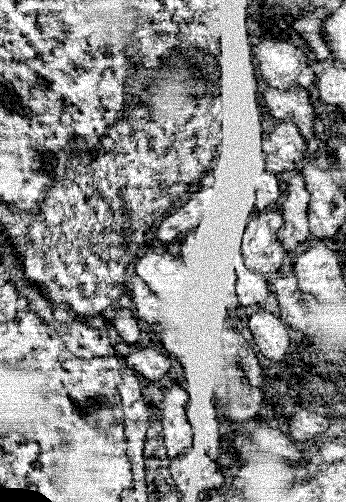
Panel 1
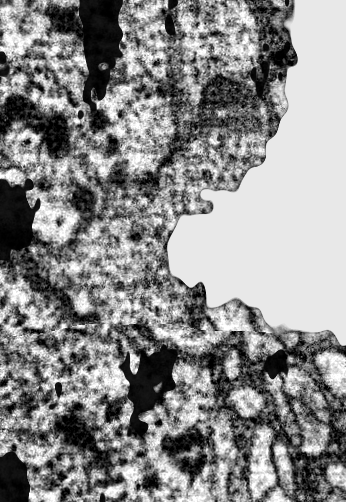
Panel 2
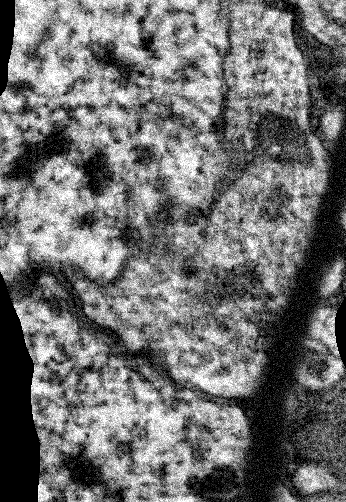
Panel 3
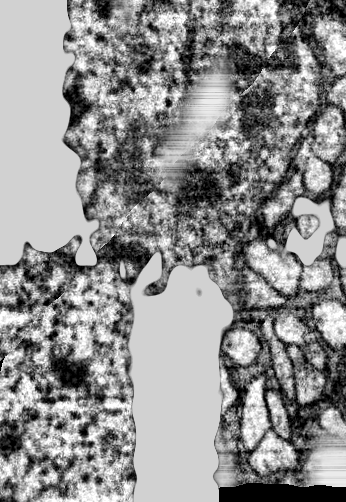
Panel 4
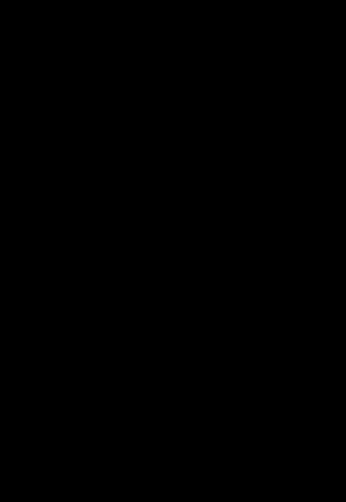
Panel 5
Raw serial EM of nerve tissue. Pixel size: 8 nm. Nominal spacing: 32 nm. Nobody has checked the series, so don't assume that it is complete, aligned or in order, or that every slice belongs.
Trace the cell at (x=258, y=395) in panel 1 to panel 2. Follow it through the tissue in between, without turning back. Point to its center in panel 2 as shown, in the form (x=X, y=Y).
(x=316, y=437)

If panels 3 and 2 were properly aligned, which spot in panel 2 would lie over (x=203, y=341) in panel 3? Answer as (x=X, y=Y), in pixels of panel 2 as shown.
(x=142, y=303)

